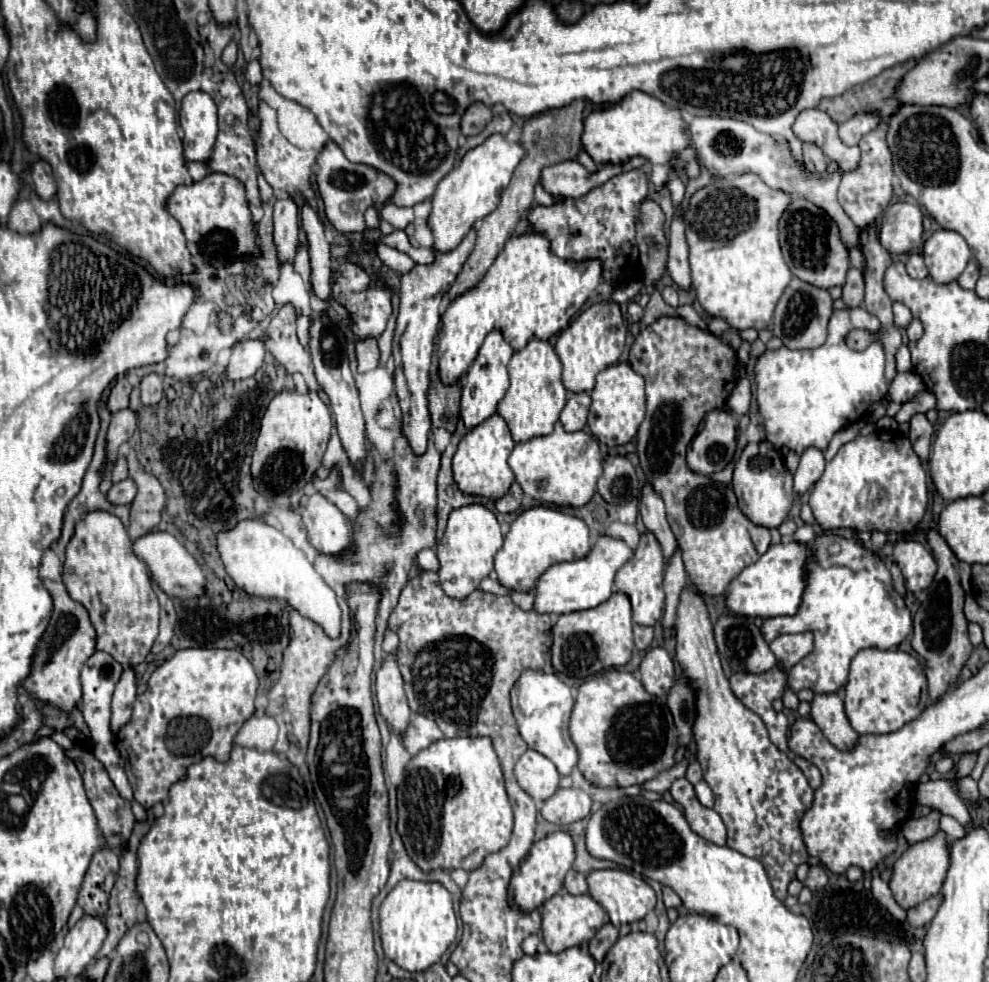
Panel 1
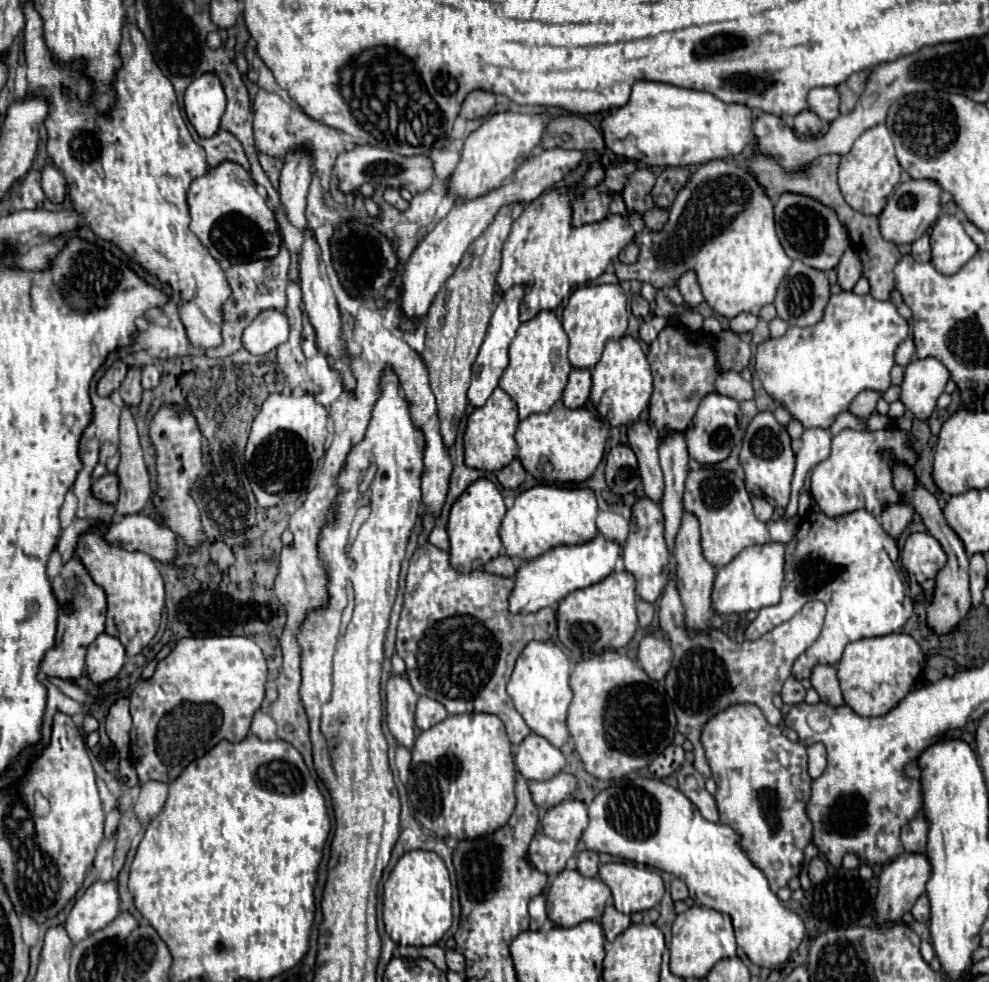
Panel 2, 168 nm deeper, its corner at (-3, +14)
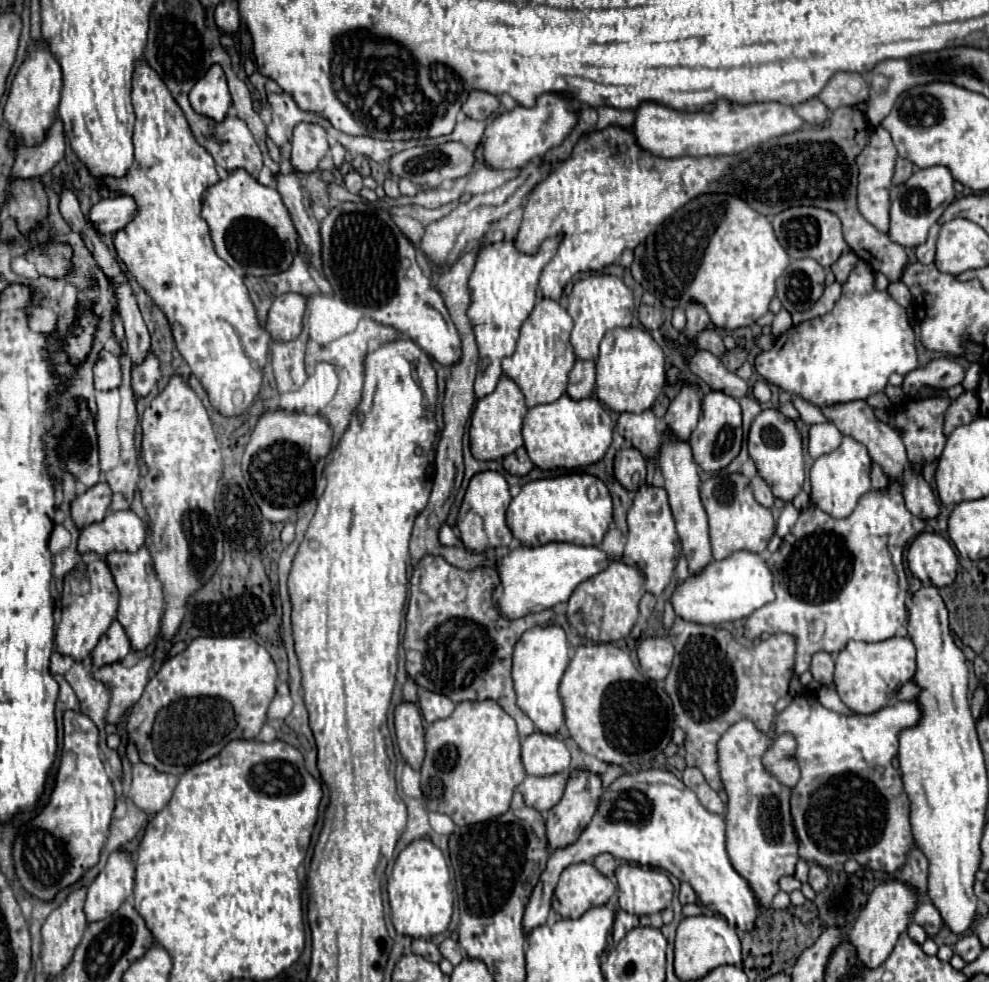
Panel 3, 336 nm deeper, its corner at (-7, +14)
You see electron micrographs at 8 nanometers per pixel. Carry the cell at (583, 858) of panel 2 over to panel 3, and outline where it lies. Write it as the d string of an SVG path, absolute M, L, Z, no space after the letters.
M599 854L595 860L593 860L595 868L605 874L607 878L615 878L615 868L617 868L617 860L611 856L611 854Z

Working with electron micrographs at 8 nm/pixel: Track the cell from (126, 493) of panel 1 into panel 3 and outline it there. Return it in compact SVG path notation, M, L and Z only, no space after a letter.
M105 482L95 484L87 492L79 494L71 502L71 518L75 528L83 528L93 522L101 522L111 504L111 488Z

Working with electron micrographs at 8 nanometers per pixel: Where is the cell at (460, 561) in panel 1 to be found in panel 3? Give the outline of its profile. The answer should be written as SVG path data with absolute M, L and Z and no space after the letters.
M493 470L479 472L471 478L463 504L459 508L457 516L457 528L461 532L461 542L465 548L473 552L485 552L485 548L497 548L497 546L509 546L513 534L505 522L505 512L511 502L509 484L507 480Z

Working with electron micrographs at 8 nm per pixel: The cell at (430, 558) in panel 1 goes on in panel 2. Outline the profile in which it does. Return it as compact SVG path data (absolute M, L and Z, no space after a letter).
M433 528L431 536L429 536L429 542L435 544L437 548L441 548L441 550L447 550L449 548L449 540L447 540L445 528Z

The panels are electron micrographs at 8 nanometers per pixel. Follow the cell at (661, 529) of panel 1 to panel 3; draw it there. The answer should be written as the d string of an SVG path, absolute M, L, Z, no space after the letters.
M645 410L641 414L621 412L617 418L617 432L627 434L631 444L649 458L657 458L659 444L661 444L661 432L657 426L657 418L651 410Z

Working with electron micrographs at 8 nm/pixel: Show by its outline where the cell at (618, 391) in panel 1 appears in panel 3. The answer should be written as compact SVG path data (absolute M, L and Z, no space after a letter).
M613 328L601 340L597 364L597 396L613 412L649 410L665 386L665 354L645 328Z

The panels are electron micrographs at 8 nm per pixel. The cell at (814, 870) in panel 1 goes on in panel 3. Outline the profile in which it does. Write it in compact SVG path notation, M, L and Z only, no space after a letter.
M811 864L809 870L809 884L815 892L821 892L827 886L827 872L819 864Z

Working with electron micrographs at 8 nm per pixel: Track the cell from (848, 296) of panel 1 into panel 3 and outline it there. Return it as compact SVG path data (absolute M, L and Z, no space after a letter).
M849 252L849 254L843 254L843 256L831 266L831 272L835 274L835 280L837 280L839 284L843 284L843 282L847 280L847 276L849 276L849 272L853 270L855 262L857 262L857 256L855 256L853 252Z

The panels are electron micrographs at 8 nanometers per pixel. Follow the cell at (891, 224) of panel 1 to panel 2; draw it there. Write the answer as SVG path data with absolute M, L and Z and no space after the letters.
M909 180L899 184L895 192L889 196L887 206L879 214L879 226L883 238L895 244L911 244L919 236L923 236L939 216L939 194L941 188L933 180Z

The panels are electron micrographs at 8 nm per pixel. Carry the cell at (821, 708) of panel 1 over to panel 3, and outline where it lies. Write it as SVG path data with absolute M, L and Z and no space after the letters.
M817 652L813 656L811 674L815 682L819 682L821 686L833 686L833 670L835 670L835 662L829 652Z

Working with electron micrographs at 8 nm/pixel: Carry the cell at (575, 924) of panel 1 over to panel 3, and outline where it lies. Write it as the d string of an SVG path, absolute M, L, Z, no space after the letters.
M571 864L561 872L553 894L553 908L563 918L579 918L589 908L605 904L613 894L615 884L593 864Z

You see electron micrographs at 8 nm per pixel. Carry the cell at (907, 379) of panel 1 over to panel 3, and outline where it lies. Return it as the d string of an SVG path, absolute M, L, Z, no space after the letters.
M935 358L925 368L911 370L901 388L907 396L915 396L921 386L933 386L933 388L951 388L961 384L965 378L965 368L955 358Z

